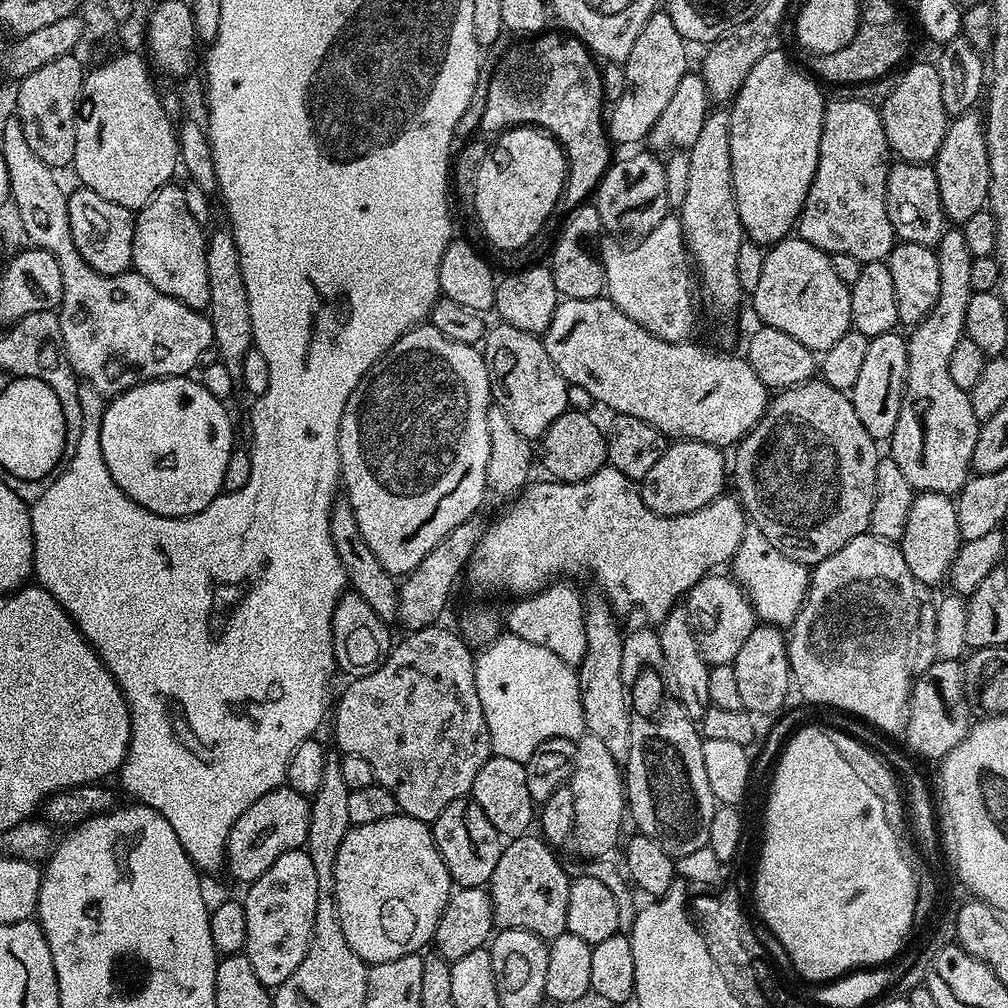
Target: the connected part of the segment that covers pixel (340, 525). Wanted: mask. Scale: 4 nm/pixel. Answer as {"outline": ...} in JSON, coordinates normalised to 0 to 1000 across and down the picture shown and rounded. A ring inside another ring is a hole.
{"outline":[[[344,494],[334,495],[327,506],[327,534],[331,538],[335,558],[339,558],[339,565],[348,586],[363,593],[367,605],[371,605],[375,613],[383,617],[392,616],[395,605],[394,572],[387,570],[379,562],[379,558],[371,554],[371,546],[363,542],[363,534],[359,534],[359,526],[355,526],[355,514],[351,514],[351,506]]]}

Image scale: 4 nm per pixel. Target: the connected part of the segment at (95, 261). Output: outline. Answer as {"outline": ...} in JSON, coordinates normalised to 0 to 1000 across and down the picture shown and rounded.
{"outline":[[[79,185],[76,188],[76,190],[68,189],[66,196],[69,232],[73,232],[73,244],[77,244],[77,252],[85,256],[90,266],[106,274],[116,274],[128,269],[131,266],[135,223],[132,207],[117,204],[117,200],[109,200],[109,196],[101,196],[101,192],[93,192],[93,188],[88,187]]]}

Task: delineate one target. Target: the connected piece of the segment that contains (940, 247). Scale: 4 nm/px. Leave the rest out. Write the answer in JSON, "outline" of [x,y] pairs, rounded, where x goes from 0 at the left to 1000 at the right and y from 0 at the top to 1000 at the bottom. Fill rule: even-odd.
{"outline":[[[952,224],[938,228],[927,244],[927,249],[931,256],[931,270],[935,272],[935,284],[931,288],[931,300],[923,308],[923,312],[915,320],[908,322],[904,326],[905,333],[900,334],[901,370],[897,380],[895,407],[891,407],[891,423],[887,423],[883,438],[883,454],[891,458],[895,470],[899,470],[899,478],[903,478],[909,488],[930,488],[947,493],[962,474],[966,438],[970,438],[970,427],[974,420],[966,411],[963,392],[942,375],[942,353],[950,339],[957,334],[958,304],[962,304],[965,292],[962,284],[962,264],[966,255],[962,252],[956,227]]]}

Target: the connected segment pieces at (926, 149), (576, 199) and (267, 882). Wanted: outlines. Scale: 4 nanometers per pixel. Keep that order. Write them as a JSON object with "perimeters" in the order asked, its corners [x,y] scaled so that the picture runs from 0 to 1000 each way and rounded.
{"perimeters":[[[[909,62],[888,80],[885,91],[872,108],[876,131],[882,148],[894,160],[906,163],[924,162],[934,147],[935,137],[942,119],[935,103],[935,83],[932,68],[925,63]]],[[[547,30],[541,31],[531,38],[516,42],[513,48],[506,49],[497,58],[492,72],[484,79],[484,92],[479,92],[478,95],[480,108],[476,127],[503,129],[513,125],[527,125],[549,135],[563,157],[563,173],[560,180],[560,186],[563,188],[563,198],[555,195],[552,201],[552,210],[563,212],[574,202],[580,201],[590,191],[605,162],[603,156],[605,136],[601,130],[601,107],[595,104],[600,98],[596,68],[587,53],[575,43],[573,37],[566,34],[559,35],[555,36]]],[[[295,843],[280,847],[264,867],[245,878],[240,896],[244,903],[244,935],[241,947],[248,950],[248,958],[252,958],[252,966],[256,966],[256,974],[260,974],[268,982],[273,982],[304,950],[306,936],[312,923],[312,907],[315,899],[315,871],[312,867],[312,855],[308,855],[305,844]]]]}

